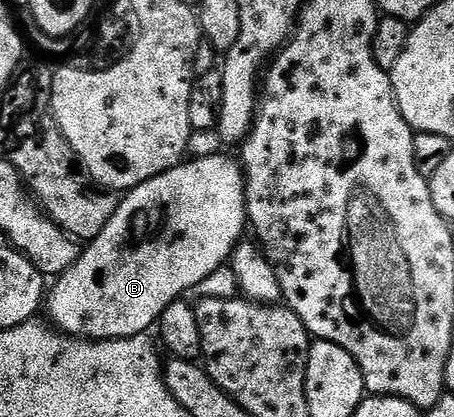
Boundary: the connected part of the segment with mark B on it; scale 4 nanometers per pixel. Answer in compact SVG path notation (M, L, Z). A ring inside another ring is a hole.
M205 155L202 159L190 158L188 161L182 161L169 171L163 172L162 175L151 177L151 181L143 181L143 185L134 187L118 202L115 213L111 221L97 234L94 239L82 250L80 257L75 261L73 267L67 268L63 274L56 276L54 285L47 295L47 311L49 307L48 318L52 326L58 331L64 331L66 335L74 336L78 339L122 339L123 337L135 337L136 335L146 334L150 329L149 326L156 324L161 315L176 299L188 296L188 291L200 288L201 282L215 269L226 266L230 262L233 251L237 244L242 242L241 235L247 231L249 223L249 201L247 198L247 184L245 182L245 172L242 171L240 162L236 158L228 159L225 155Z

